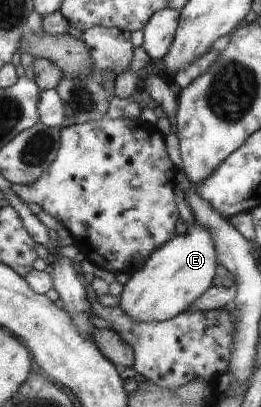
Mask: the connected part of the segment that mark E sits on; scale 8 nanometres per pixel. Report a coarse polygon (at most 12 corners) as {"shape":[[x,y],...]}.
{"shape":[[192,227],[130,275],[118,306],[178,317],[213,286],[213,232]]}

